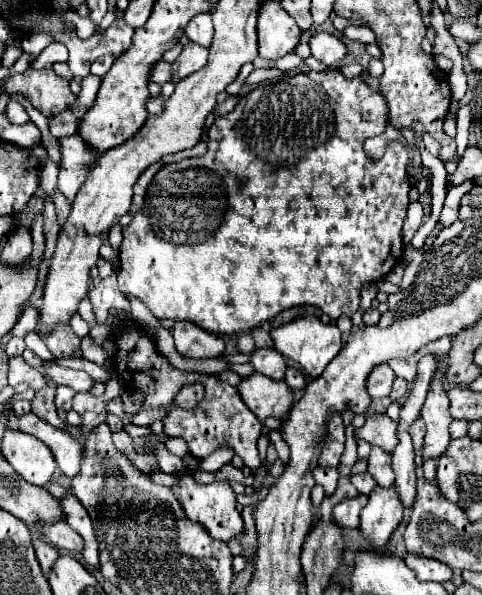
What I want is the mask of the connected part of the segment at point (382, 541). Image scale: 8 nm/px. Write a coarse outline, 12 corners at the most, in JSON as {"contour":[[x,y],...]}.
{"contour":[[377,486],[361,510],[361,536],[385,550],[403,520],[395,488]]}

